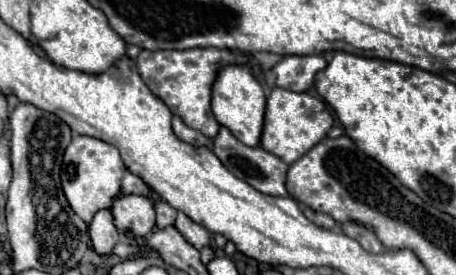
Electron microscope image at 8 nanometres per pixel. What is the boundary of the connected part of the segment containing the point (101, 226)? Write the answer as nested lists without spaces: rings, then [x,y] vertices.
[[[98,211],[90,225],[90,239],[92,247],[98,255],[112,255],[114,245],[120,241],[120,233],[112,223],[110,211]]]

